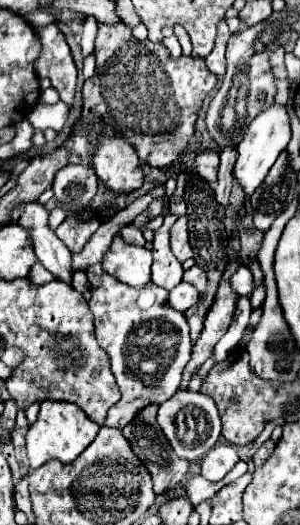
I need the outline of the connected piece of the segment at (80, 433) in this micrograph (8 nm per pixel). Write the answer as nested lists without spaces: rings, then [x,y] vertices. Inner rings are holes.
[[[46,400],[40,404],[38,420],[30,426],[26,434],[26,448],[28,448],[29,470],[42,466],[50,458],[58,458],[62,464],[70,464],[76,460],[96,438],[100,426],[94,424],[76,404],[68,402],[52,402]]]

